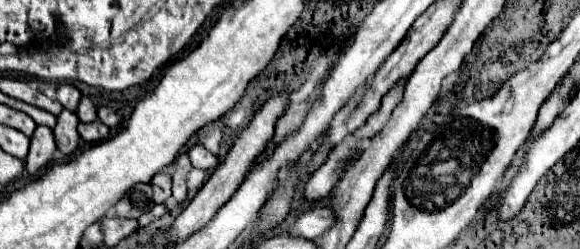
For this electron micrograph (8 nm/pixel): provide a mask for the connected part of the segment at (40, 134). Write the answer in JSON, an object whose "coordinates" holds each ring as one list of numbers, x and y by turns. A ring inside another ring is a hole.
{"coordinates":[[36,127,32,141,30,141,30,153,26,157,26,169,28,173,36,173,40,171,54,155,56,151,56,141,52,135,50,127]]}

